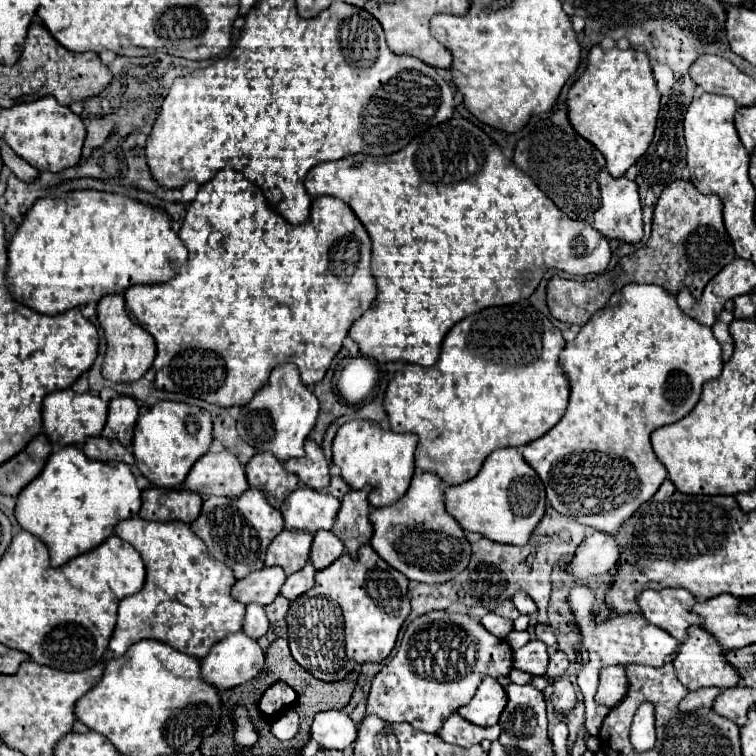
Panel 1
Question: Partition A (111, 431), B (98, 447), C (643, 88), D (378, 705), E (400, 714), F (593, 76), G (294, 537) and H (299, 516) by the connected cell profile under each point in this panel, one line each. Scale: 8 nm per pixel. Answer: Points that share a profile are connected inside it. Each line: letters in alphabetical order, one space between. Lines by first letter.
A
B
C F
D E
G
H

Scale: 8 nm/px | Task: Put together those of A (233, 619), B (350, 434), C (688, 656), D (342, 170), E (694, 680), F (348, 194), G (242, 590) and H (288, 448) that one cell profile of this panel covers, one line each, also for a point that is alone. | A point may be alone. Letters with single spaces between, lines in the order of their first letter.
A
B
C E
D F
G
H

